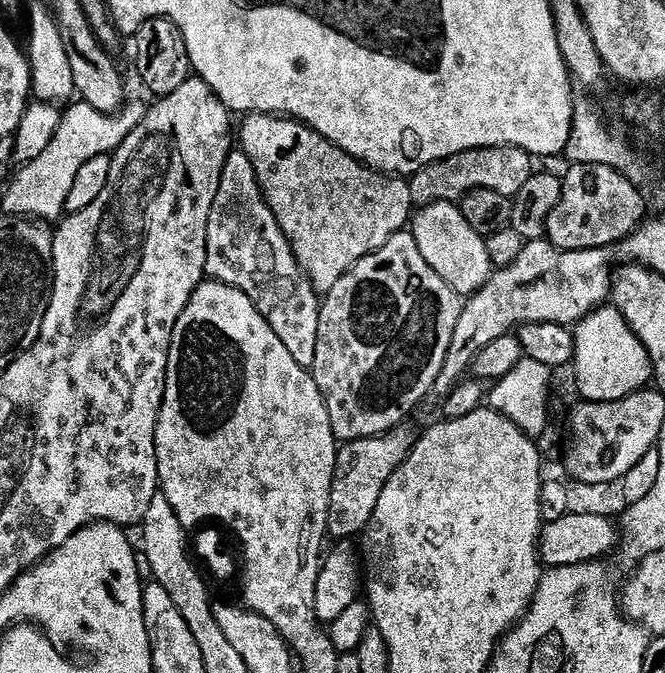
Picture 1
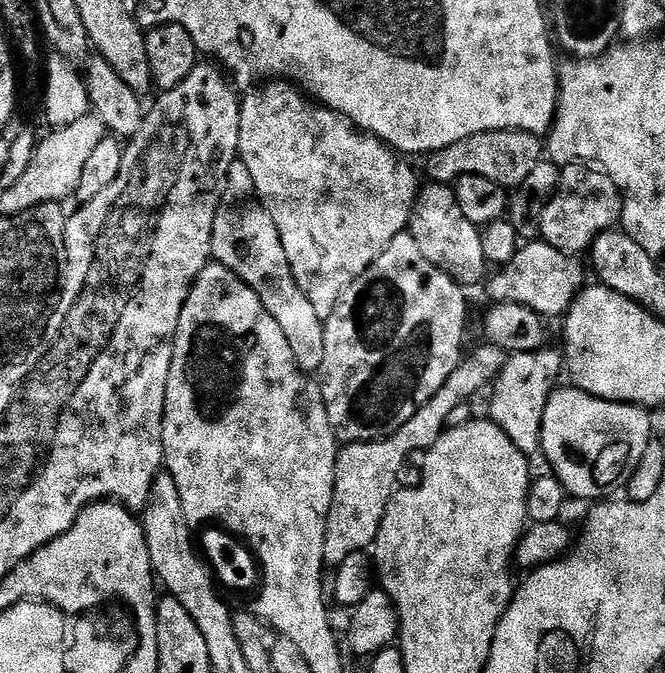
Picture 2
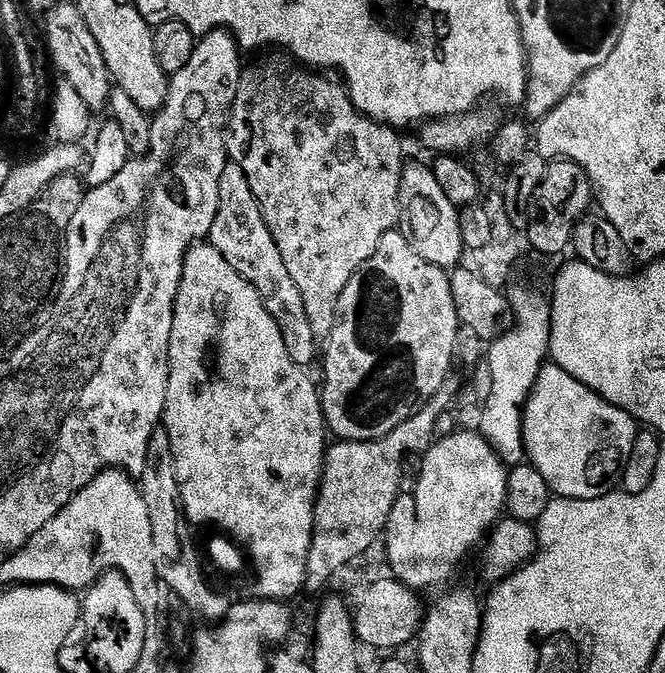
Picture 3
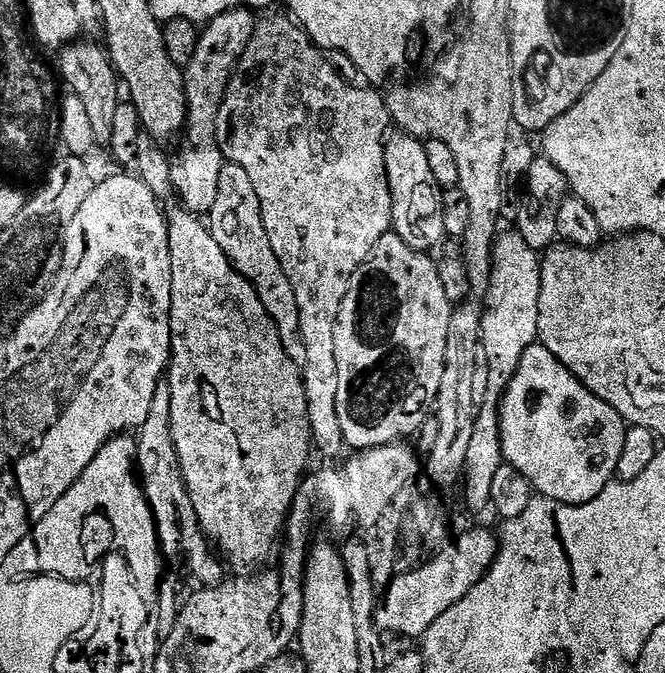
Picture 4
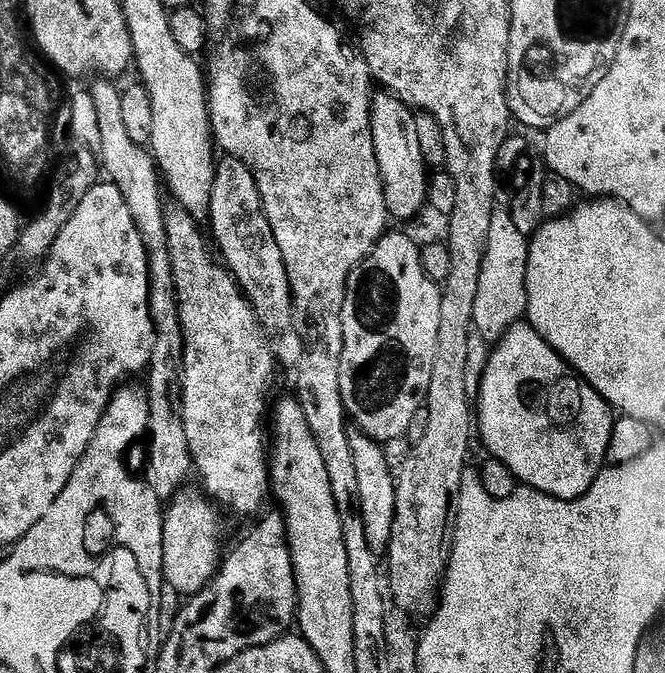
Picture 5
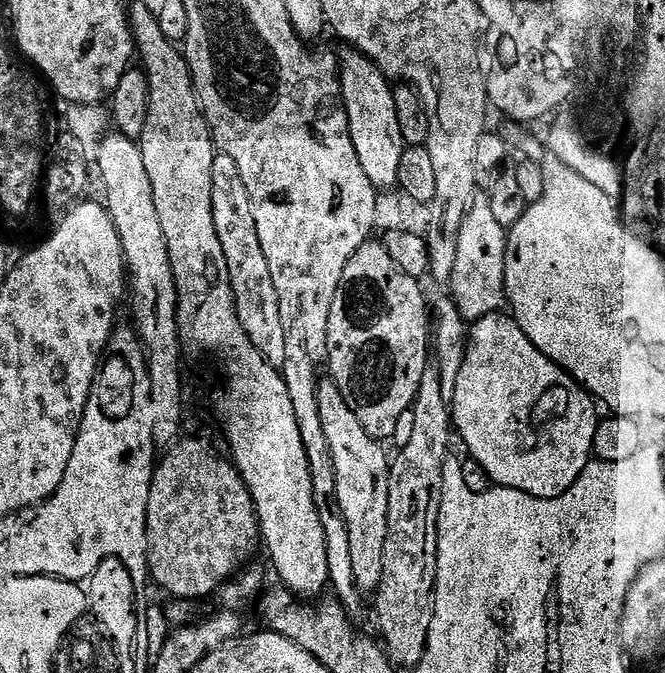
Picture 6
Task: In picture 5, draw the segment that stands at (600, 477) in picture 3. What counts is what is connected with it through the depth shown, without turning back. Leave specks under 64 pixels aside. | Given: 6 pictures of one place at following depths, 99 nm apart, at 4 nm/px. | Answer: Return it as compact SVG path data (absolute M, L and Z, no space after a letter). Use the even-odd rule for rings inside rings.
M521 322L513 326L505 336L495 341L492 353L488 356L488 365L484 368L484 377L480 380L480 397L474 400L474 420L478 425L478 440L488 447L488 456L499 463L504 464L516 477L521 485L527 486L547 496L553 496L559 500L577 500L579 496L585 496L590 486L595 482L601 468L605 467L608 460L608 447L611 442L611 434L614 423L614 412L608 401L596 393L589 384L584 383L575 372L569 368L568 363L548 345L538 333L532 329L532 325Z

